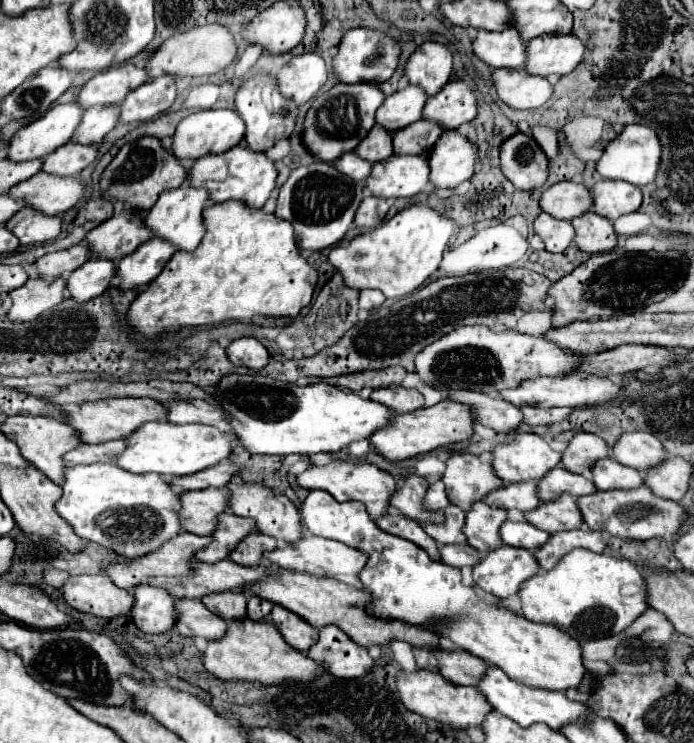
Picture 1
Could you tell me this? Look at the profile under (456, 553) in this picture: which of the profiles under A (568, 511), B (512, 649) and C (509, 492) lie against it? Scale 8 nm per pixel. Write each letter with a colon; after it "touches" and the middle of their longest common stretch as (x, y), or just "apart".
A: apart
B: touches (448, 564)
C: apart

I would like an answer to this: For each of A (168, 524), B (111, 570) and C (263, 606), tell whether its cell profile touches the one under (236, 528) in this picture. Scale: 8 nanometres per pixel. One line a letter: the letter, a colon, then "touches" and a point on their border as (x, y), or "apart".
A: apart
B: touches (201, 547)
C: apart

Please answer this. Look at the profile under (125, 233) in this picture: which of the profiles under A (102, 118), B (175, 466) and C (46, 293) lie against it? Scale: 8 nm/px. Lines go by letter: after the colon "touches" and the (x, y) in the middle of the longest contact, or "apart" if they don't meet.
A: apart
B: apart
C: apart

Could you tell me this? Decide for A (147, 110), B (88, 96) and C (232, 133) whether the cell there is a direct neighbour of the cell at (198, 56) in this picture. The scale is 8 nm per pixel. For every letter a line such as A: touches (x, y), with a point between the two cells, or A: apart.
A: touches (163, 75)
B: touches (147, 73)
C: apart

